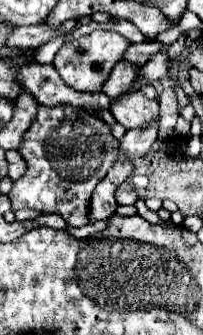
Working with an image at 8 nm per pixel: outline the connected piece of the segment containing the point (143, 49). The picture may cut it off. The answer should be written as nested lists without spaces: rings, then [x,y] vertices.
[[[144,41],[144,43],[138,43],[138,45],[130,45],[124,59],[142,65],[142,63],[148,63],[162,47],[164,45],[160,41]]]

